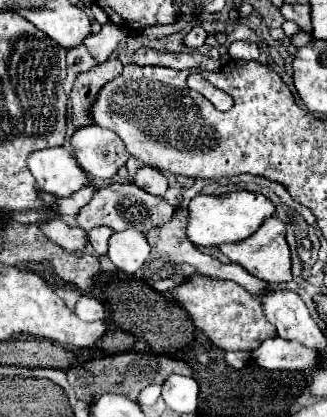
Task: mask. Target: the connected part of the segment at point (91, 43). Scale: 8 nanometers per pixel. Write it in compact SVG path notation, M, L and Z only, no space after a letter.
M107 22L99 34L89 34L83 40L83 46L89 50L91 58L97 60L99 64L109 58L109 54L119 46L119 42L127 38L127 32L121 30L119 26L113 26L113 22Z

